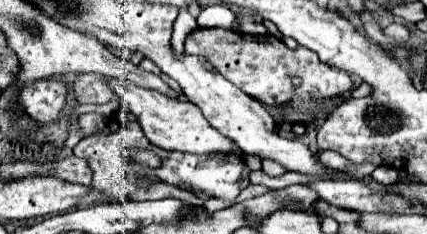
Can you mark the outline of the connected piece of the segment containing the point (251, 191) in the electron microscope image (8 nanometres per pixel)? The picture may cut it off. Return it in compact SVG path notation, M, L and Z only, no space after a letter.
M250 184L250 186L246 186L246 188L240 192L240 196L238 196L234 202L244 202L244 200L250 200L250 198L262 196L262 194L266 194L266 192L268 192L268 188L266 188L266 186L256 186L256 184Z

